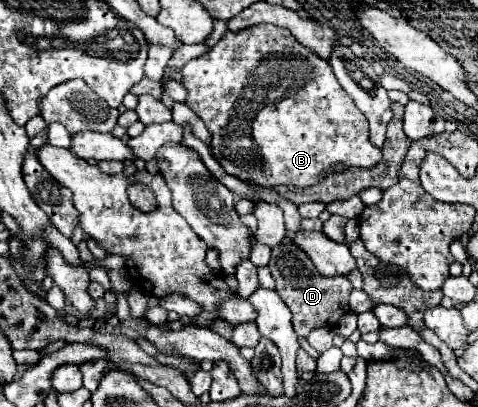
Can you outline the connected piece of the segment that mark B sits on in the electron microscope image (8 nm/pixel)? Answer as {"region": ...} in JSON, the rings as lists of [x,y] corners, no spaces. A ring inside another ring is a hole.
{"region":[[[264,24],[240,32],[226,32],[206,54],[188,60],[180,74],[180,82],[188,90],[188,108],[202,118],[212,134],[212,154],[228,174],[244,182],[262,188],[278,184],[306,188],[314,186],[326,174],[348,166],[368,168],[382,160],[382,150],[376,150],[368,138],[368,120],[342,90],[330,64],[306,46],[300,46],[300,42],[296,42],[284,28]]]}

